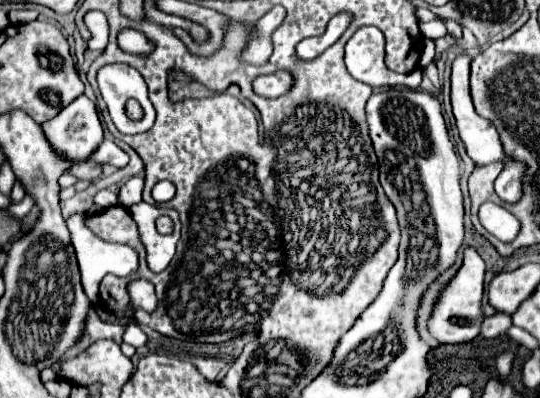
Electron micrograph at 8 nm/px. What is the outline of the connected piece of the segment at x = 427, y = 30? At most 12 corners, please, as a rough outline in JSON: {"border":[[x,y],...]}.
{"border":[[442,20],[420,24],[424,38],[440,38],[447,34]]}

